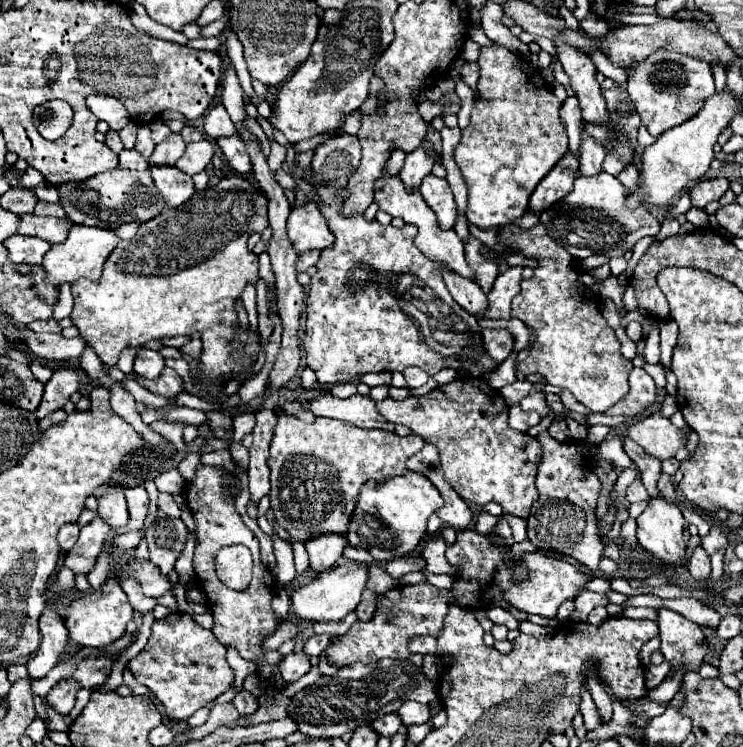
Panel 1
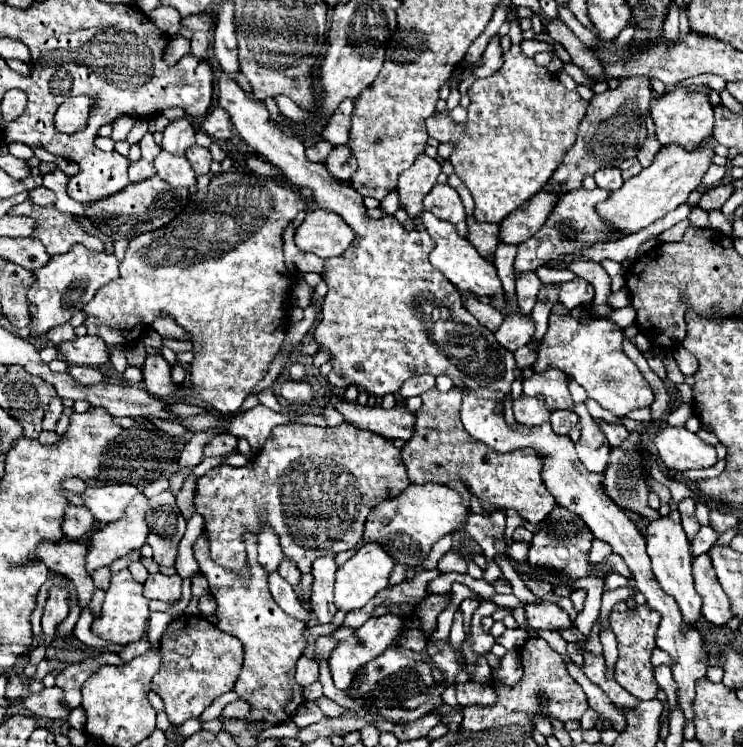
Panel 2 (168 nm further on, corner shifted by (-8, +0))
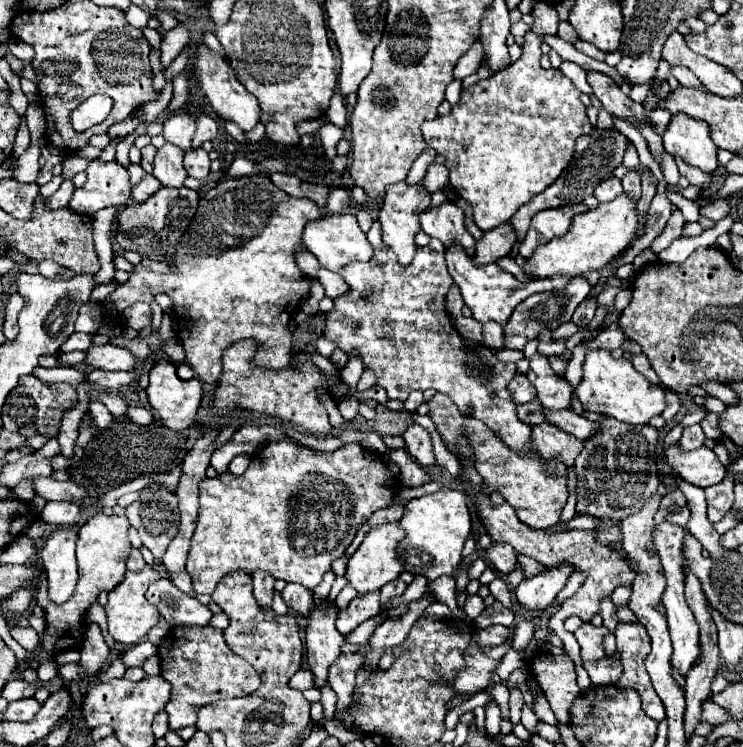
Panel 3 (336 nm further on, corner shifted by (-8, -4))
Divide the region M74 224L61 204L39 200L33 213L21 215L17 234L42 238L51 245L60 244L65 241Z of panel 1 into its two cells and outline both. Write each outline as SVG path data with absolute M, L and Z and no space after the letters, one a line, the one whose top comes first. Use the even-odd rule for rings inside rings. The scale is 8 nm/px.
M39 200L39 202L36 204L33 213L38 216L50 216L57 218L62 218L63 216L66 216L66 212L64 208L62 208L61 204L45 202L42 200Z
M34 213L21 215L20 228L17 234L42 238L51 245L65 241L74 221L67 216L62 218L38 216Z

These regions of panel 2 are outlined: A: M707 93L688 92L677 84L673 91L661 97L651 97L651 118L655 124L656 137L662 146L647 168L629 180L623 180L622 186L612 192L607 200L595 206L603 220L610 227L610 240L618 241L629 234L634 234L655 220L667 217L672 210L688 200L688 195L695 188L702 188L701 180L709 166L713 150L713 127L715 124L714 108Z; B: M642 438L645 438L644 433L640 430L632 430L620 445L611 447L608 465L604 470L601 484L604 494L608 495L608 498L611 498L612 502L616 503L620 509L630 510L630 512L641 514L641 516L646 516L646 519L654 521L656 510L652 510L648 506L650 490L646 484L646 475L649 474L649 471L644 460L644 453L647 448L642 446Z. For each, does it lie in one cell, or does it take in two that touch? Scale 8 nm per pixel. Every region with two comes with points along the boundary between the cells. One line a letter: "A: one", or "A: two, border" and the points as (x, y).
A: two, border (711, 140), (706, 140), (694, 150), (685, 149), (676, 143), (662, 147)
B: one

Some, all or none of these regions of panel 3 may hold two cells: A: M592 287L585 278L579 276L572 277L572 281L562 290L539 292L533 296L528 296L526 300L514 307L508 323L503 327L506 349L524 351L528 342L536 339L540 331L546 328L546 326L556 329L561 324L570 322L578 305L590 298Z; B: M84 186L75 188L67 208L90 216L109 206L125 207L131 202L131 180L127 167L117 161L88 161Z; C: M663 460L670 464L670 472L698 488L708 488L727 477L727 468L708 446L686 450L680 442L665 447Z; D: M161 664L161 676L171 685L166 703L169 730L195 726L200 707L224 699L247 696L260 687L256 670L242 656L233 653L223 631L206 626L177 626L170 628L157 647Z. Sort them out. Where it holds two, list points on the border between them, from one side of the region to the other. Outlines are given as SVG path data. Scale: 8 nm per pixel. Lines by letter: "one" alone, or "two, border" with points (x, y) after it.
A: one
B: one
C: one
D: one

